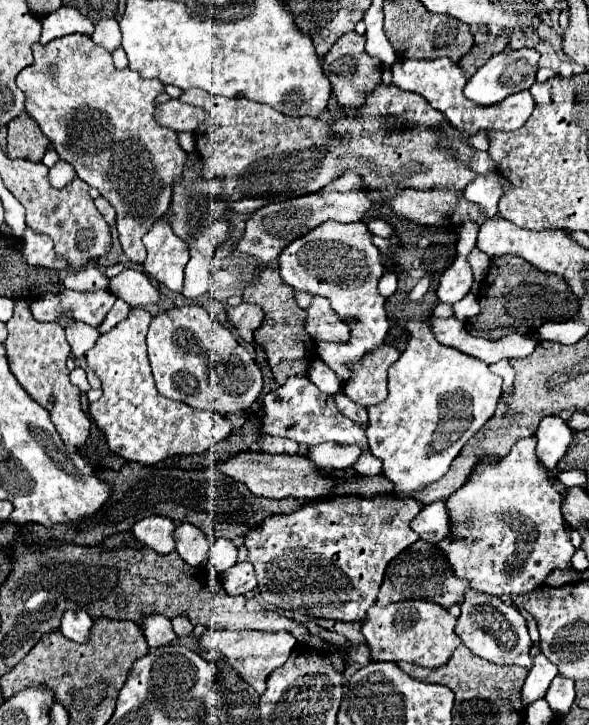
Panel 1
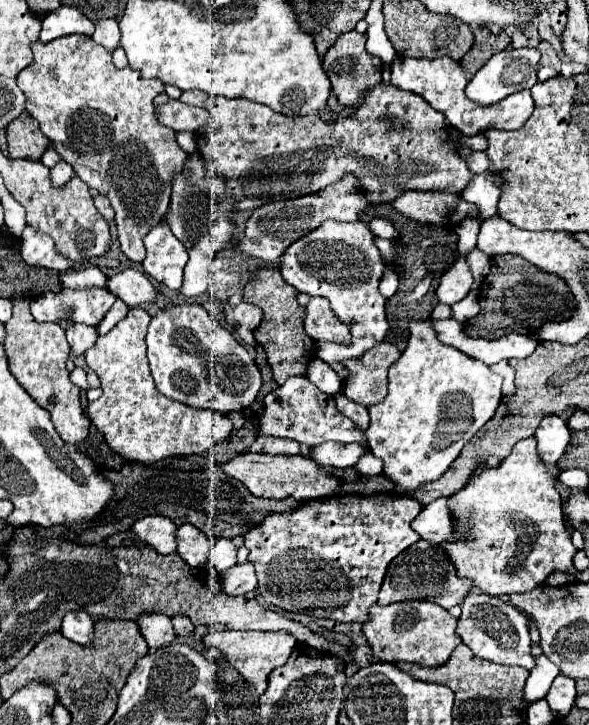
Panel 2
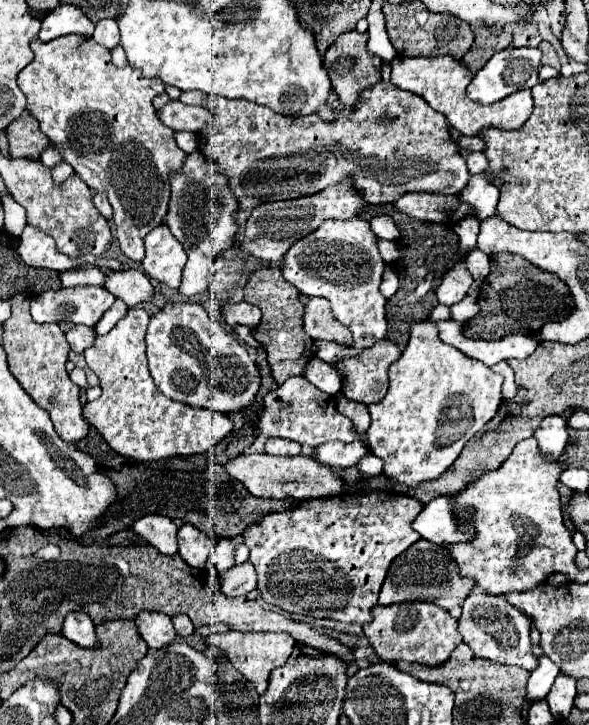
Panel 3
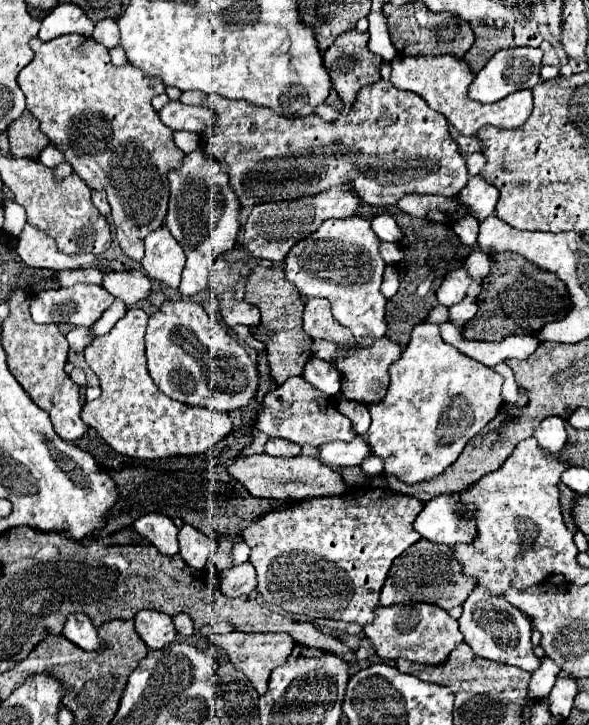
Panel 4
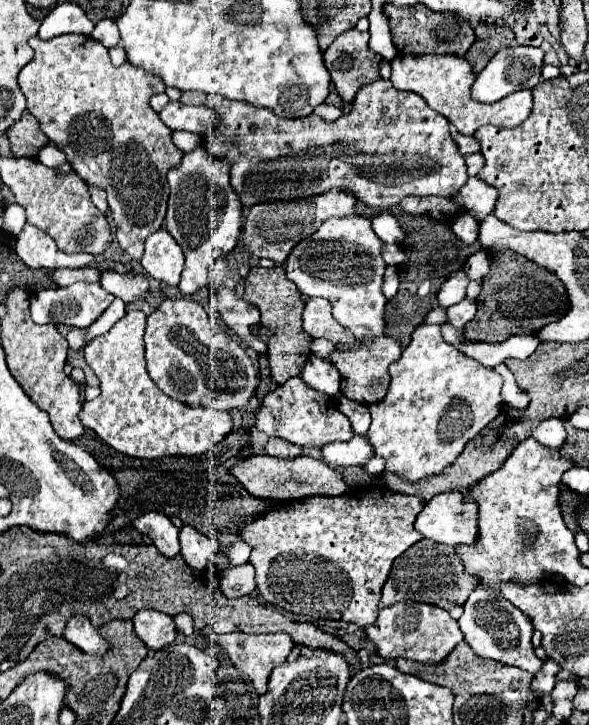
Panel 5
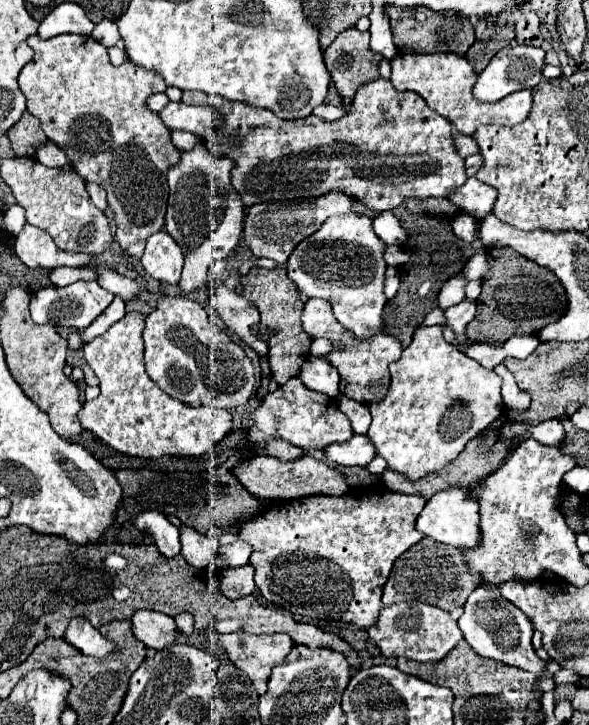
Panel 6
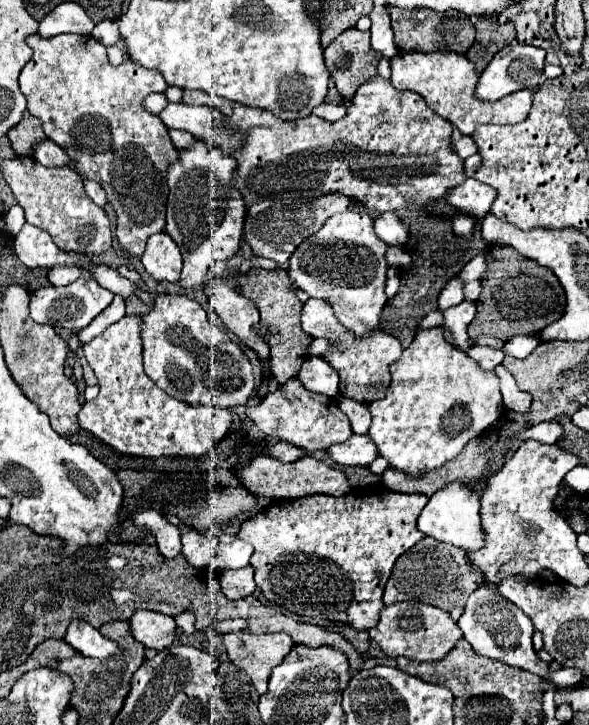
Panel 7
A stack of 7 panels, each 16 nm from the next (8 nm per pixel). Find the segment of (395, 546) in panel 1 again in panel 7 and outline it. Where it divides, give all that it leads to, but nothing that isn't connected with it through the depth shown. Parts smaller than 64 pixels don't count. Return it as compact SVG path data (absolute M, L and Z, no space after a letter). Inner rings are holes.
M384 484L354 488L340 498L316 494L300 500L278 500L262 514L244 522L238 538L254 546L250 564L256 572L256 586L268 602L274 602L292 614L326 622L344 622L356 630L368 630L376 624L380 608L384 608L382 592L396 558L424 538L416 528L416 518L426 502L426 496L398 494L384 488Z

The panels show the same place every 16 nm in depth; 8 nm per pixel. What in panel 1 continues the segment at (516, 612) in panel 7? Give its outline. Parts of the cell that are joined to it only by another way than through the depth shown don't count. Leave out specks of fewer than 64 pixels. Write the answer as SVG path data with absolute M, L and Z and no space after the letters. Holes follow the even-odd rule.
M472 592L462 604L462 614L458 618L454 632L464 646L468 646L476 656L492 664L500 664L500 666L516 664L516 666L532 668L532 658L530 658L532 640L528 636L526 620L512 604L506 604L496 596Z

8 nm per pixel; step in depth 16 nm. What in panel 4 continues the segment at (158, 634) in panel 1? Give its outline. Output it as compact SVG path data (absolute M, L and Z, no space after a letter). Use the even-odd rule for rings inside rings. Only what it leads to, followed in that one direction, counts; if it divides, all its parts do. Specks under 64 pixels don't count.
M142 610L136 614L134 624L136 624L138 636L152 650L164 648L170 642L174 642L174 638L176 638L176 630L174 630L172 618L168 614L154 612L154 610Z

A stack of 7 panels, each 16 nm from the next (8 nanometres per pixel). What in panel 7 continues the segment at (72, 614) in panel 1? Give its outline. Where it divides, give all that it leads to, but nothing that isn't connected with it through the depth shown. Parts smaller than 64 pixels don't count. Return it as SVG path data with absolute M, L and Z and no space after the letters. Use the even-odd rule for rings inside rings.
M74 618L66 630L64 640L74 646L80 654L92 656L92 658L108 658L112 654L118 654L120 648L102 636L94 626L90 626L86 620Z

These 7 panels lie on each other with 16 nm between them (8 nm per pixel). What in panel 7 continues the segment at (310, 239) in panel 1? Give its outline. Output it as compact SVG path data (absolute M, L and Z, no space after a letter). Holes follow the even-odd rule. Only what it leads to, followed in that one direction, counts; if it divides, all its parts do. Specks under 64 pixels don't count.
M348 212L340 216L332 216L326 220L326 224L312 234L308 240L304 240L288 260L288 276L296 284L298 290L306 292L308 296L314 298L324 298L332 304L338 320L352 330L358 338L366 338L372 332L378 332L380 326L380 316L382 308L388 302L384 294L384 282L386 282L386 260L384 260L386 244L376 236L372 218L366 212ZM324 338L313 339L308 348L308 354L310 356L324 356L324 352L328 352L330 343Z

